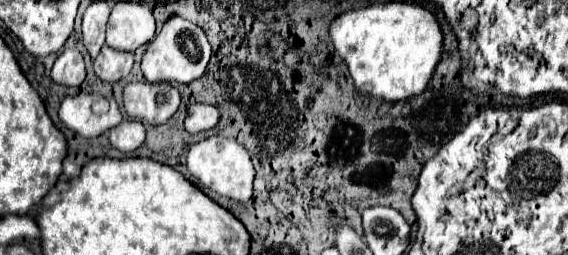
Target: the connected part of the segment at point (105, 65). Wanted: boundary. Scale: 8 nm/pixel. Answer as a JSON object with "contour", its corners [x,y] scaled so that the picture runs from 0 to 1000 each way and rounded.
{"contour":[[[192,180],[178,188],[178,212],[171,220],[171,235],[164,251],[167,290],[178,314],[195,322],[195,329],[220,306],[231,282],[231,259],[234,259],[234,212],[231,204],[210,204],[210,196],[199,196]]]}

